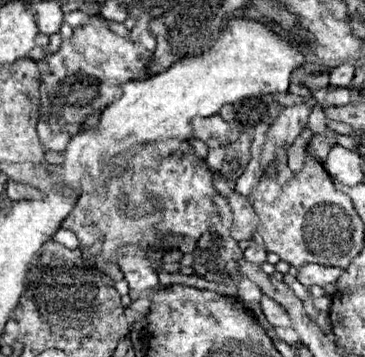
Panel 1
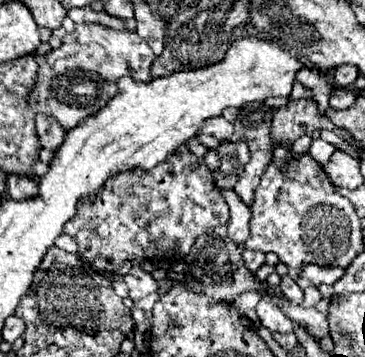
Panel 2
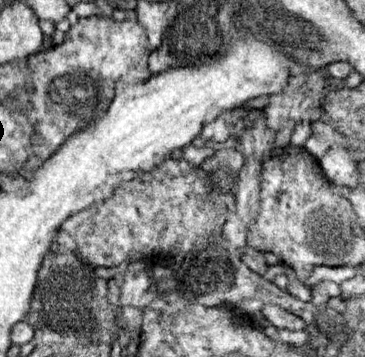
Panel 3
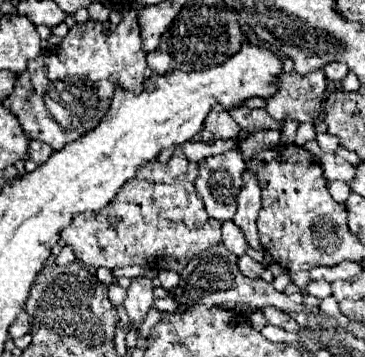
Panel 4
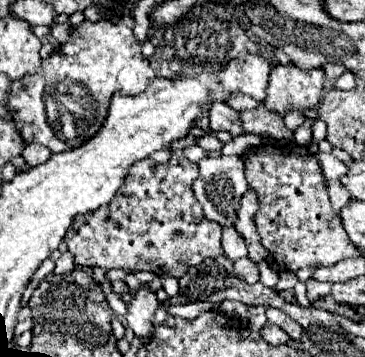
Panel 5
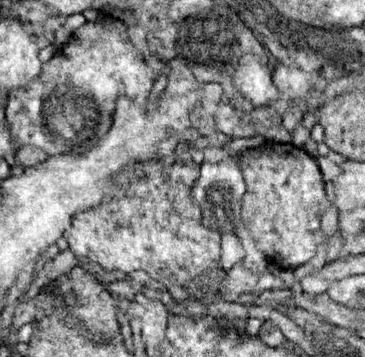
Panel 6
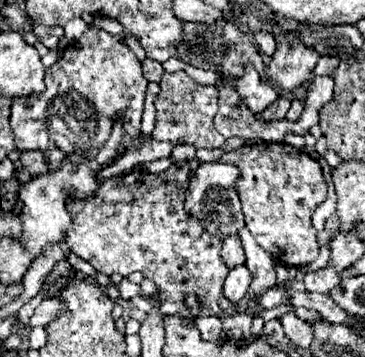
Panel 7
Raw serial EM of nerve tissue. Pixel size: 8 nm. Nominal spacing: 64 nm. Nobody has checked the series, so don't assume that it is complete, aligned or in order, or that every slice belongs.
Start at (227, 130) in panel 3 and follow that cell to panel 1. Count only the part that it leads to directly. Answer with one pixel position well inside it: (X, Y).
(204, 128)

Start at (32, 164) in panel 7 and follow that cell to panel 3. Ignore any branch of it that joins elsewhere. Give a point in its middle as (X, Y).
(41, 150)

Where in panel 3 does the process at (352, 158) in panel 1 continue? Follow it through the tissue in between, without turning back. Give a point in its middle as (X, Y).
(337, 166)

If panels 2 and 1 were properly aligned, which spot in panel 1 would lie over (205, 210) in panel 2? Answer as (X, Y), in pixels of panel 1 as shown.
(207, 210)

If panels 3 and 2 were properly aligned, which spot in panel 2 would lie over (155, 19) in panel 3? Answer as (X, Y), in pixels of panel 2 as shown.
(156, 28)

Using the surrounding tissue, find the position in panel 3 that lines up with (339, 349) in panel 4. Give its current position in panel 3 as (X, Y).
(348, 347)

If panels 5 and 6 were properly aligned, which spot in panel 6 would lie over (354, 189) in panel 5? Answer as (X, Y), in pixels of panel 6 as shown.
(352, 189)

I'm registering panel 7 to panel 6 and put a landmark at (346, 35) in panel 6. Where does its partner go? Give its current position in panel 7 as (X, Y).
(340, 31)

